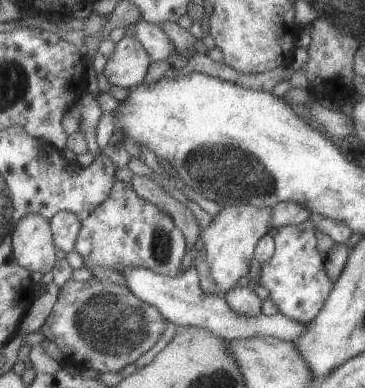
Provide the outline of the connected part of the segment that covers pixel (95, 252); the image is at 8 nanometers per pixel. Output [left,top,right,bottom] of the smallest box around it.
[75,181,187,277]

